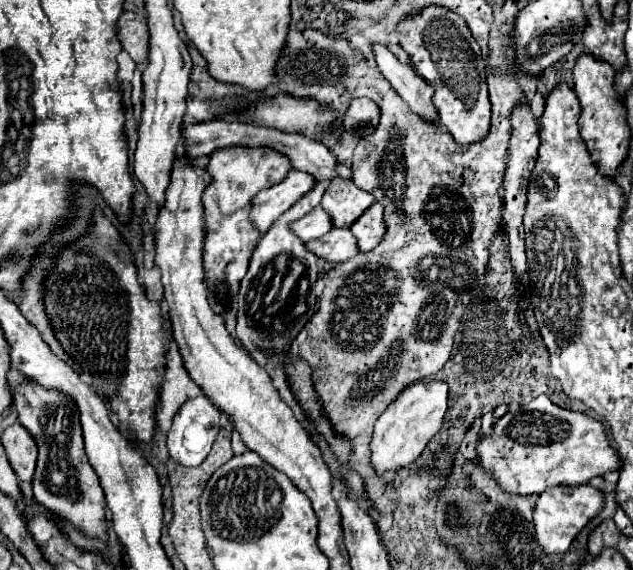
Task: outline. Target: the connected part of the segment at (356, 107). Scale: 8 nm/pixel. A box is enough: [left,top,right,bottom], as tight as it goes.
[343,99,379,137]

